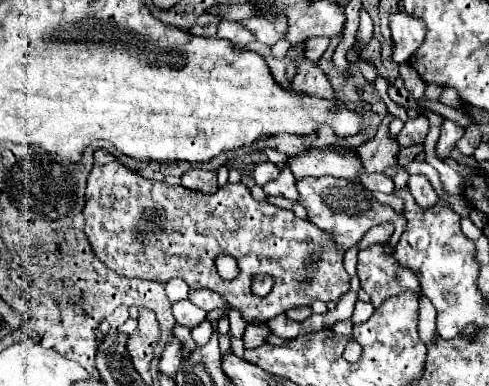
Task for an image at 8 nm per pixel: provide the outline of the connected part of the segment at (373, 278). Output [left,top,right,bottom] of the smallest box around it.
[356,245,420,307]

